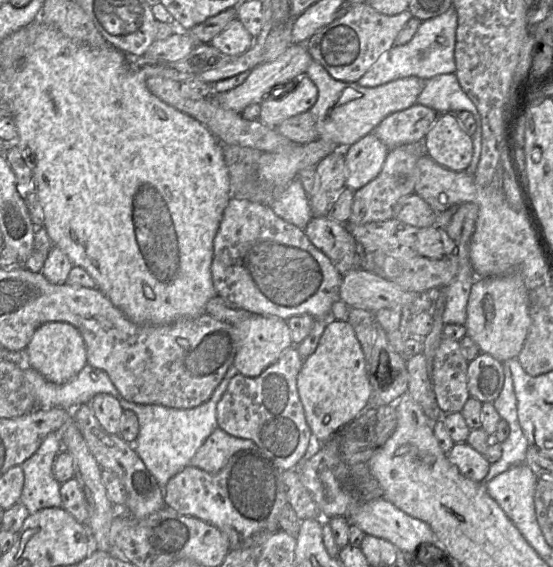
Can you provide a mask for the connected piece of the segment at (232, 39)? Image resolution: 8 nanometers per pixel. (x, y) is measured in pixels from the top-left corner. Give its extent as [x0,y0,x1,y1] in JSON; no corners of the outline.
[210,18,254,56]

